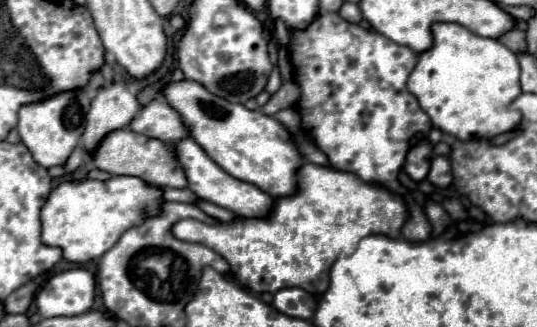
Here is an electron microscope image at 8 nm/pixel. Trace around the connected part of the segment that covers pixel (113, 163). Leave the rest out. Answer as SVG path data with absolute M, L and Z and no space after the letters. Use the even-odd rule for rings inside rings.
M119 129L111 131L103 137L103 141L97 145L97 149L89 155L95 169L107 171L111 175L131 175L139 177L145 183L159 185L159 187L173 187L173 189L185 189L187 179L179 167L175 167L175 159L171 159L171 151L167 151L167 143L159 139L147 139L145 135L135 135L133 131Z

